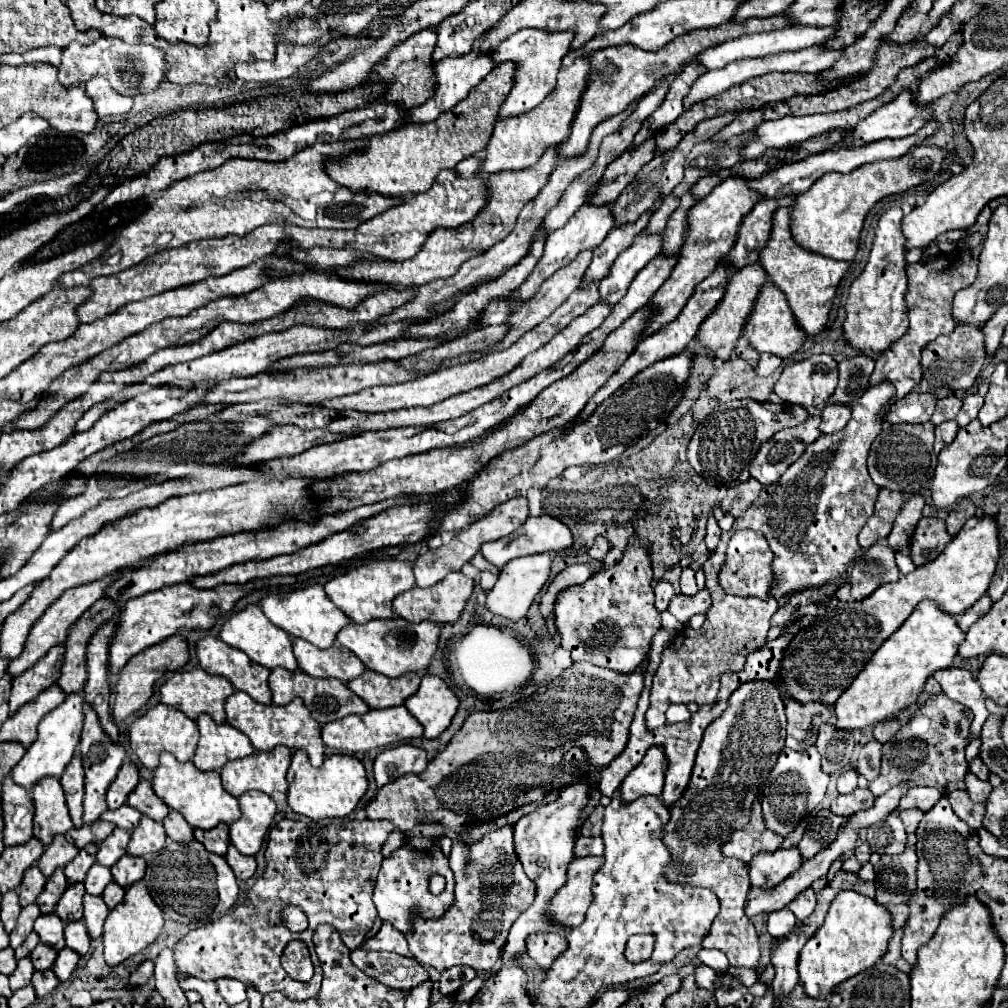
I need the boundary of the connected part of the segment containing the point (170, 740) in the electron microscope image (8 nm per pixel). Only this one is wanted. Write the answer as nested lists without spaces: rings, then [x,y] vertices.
[[[156,704],[146,714],[138,716],[130,724],[128,738],[130,738],[130,748],[136,752],[140,762],[146,768],[154,770],[158,766],[160,752],[170,752],[170,754],[176,756],[176,760],[188,762],[194,756],[194,750],[196,750],[200,734],[198,734],[196,722],[192,718],[188,718],[184,712],[180,712],[178,708],[172,708],[168,704]]]

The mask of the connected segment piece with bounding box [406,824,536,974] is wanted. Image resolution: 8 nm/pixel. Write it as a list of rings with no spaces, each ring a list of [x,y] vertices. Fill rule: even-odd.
[[[506,824],[500,830],[484,834],[474,844],[464,844],[460,838],[454,838],[448,856],[450,868],[456,876],[453,905],[438,922],[424,920],[418,912],[412,912],[412,932],[406,940],[418,962],[434,966],[438,972],[458,964],[466,964],[482,974],[494,970],[510,926],[528,904],[532,904],[536,892],[532,880],[524,876],[524,868],[514,850],[512,832],[514,826]]]

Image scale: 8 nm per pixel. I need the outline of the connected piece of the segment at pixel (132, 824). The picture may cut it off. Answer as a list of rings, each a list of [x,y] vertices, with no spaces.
[[[122,806],[120,810],[108,810],[100,816],[100,820],[106,820],[106,822],[112,822],[116,824],[118,828],[124,828],[124,830],[134,830],[138,826],[138,820],[140,820],[140,812],[130,808],[130,806]]]

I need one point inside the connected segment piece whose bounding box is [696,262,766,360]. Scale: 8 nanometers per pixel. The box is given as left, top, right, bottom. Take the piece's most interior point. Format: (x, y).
(719, 333)

